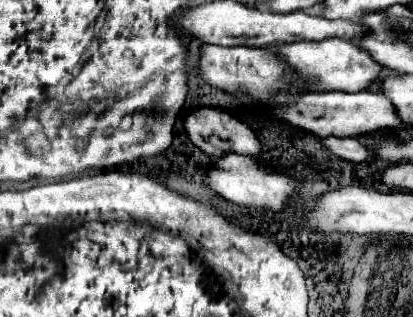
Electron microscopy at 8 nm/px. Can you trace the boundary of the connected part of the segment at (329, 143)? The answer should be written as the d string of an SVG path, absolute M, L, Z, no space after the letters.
M329 136L329 138L319 138L319 142L323 144L323 148L327 152L331 152L333 156L339 156L343 160L349 160L349 162L365 162L365 160L369 160L367 148L357 138Z

